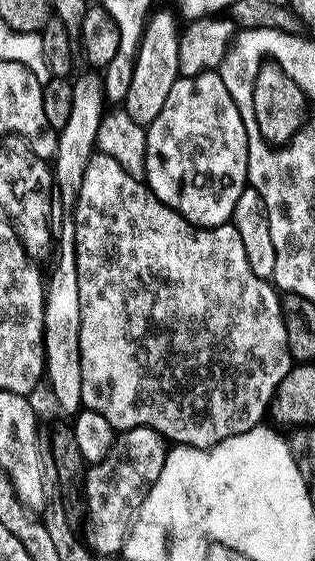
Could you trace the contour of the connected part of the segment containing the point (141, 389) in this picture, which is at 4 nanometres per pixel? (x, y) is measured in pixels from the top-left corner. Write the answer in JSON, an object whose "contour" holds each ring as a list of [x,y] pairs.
{"contour":[[[94,152],[90,156],[90,162],[87,164],[86,172],[83,174],[82,186],[78,190],[76,206],[73,208],[73,217],[71,221],[72,235],[74,240],[74,260],[76,262],[76,271],[78,278],[78,298],[79,298],[79,332],[78,332],[78,352],[81,354],[82,368],[82,407],[86,410],[94,410],[99,412],[99,416],[103,416],[103,420],[107,420],[107,424],[113,426],[114,431],[124,432],[126,430],[134,430],[140,426],[146,426],[160,434],[162,438],[170,443],[179,446],[193,446],[197,450],[209,450],[215,444],[219,444],[223,440],[227,440],[227,436],[235,436],[239,432],[247,432],[251,428],[262,425],[264,416],[270,409],[273,401],[273,393],[279,388],[279,384],[283,380],[283,376],[287,376],[287,372],[294,366],[293,357],[289,355],[287,348],[287,332],[283,328],[283,316],[281,315],[281,299],[278,291],[266,279],[255,276],[255,272],[251,272],[251,264],[247,264],[247,254],[243,252],[243,242],[239,240],[239,232],[232,226],[226,224],[223,226],[195,226],[182,216],[179,212],[175,212],[167,204],[163,204],[152,190],[140,178],[132,178],[127,176],[127,172],[119,164],[115,164],[115,160],[111,160],[111,156]]]}

